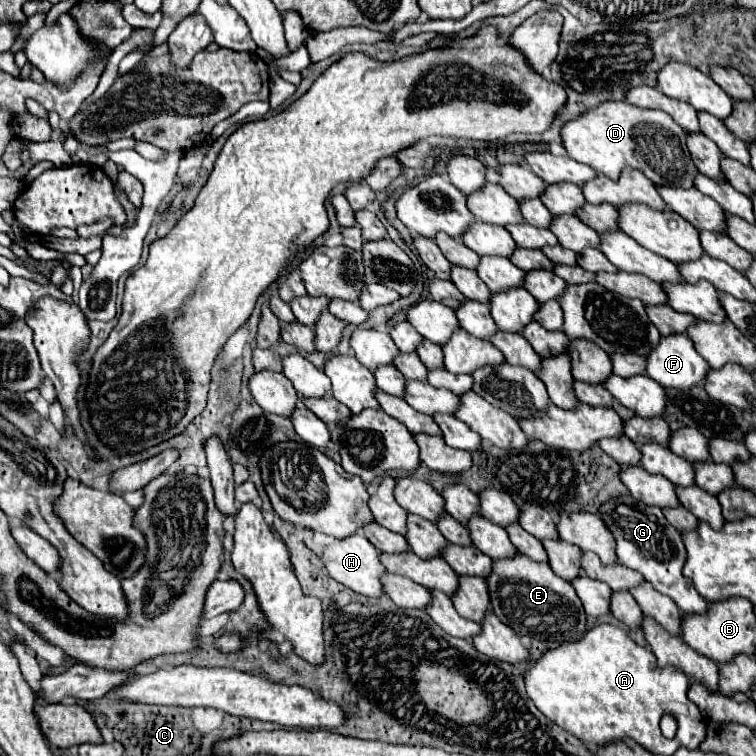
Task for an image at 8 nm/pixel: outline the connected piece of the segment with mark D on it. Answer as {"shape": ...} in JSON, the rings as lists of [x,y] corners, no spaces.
{"shape":[[[606,101],[568,121],[560,131],[560,137],[568,157],[590,165],[596,173],[604,173],[610,179],[618,179],[624,165],[630,165],[642,171],[656,185],[694,187],[698,169],[690,161],[686,133],[664,111],[642,109],[626,101]]]}

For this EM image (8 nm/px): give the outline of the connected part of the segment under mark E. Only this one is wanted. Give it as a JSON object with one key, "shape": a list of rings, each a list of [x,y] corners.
{"shape":[[[522,553],[498,559],[492,563],[492,573],[486,577],[486,585],[490,591],[492,611],[500,621],[512,627],[526,645],[532,637],[550,645],[566,643],[582,637],[582,631],[586,631],[586,613],[574,593],[574,587],[554,575],[548,563],[532,561]]]}

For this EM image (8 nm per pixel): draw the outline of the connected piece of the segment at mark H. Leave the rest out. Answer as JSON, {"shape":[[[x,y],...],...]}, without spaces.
{"shape":[[[354,533],[346,539],[334,541],[330,543],[322,555],[320,555],[326,571],[330,577],[334,577],[336,581],[340,581],[342,585],[350,587],[352,591],[366,595],[366,597],[380,597],[382,595],[382,583],[380,583],[380,575],[386,571],[382,569],[382,563],[378,561],[378,551],[374,549],[374,545],[370,545],[370,541],[366,541],[366,537],[362,533]]]}

